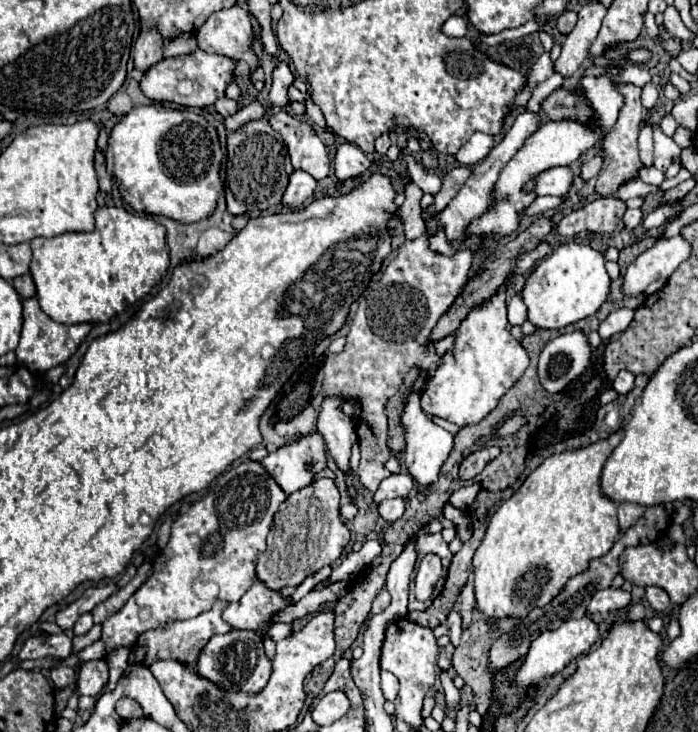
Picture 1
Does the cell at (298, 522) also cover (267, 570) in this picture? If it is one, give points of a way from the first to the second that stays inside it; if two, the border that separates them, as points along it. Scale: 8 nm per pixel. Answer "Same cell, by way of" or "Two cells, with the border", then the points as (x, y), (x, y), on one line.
Same cell, by way of (295, 526)

